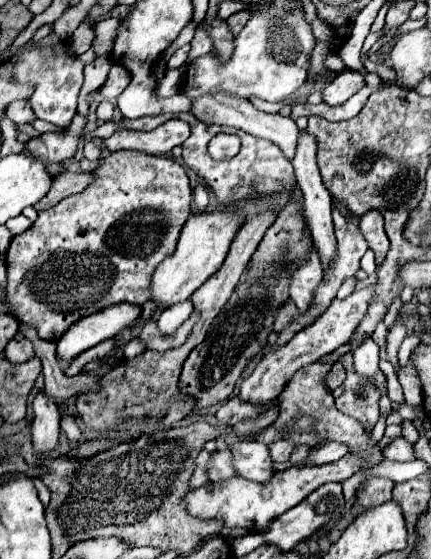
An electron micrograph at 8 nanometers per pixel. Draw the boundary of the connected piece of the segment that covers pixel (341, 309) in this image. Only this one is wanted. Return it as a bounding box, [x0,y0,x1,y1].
[240,286,372,404]

